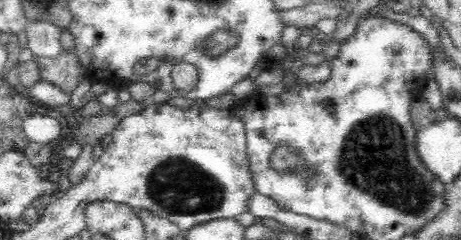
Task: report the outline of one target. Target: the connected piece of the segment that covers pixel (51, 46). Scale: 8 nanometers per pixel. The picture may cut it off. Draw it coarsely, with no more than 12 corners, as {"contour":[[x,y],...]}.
{"contour":[[48,22],[30,23],[28,46],[35,58],[56,60],[62,32]]}

